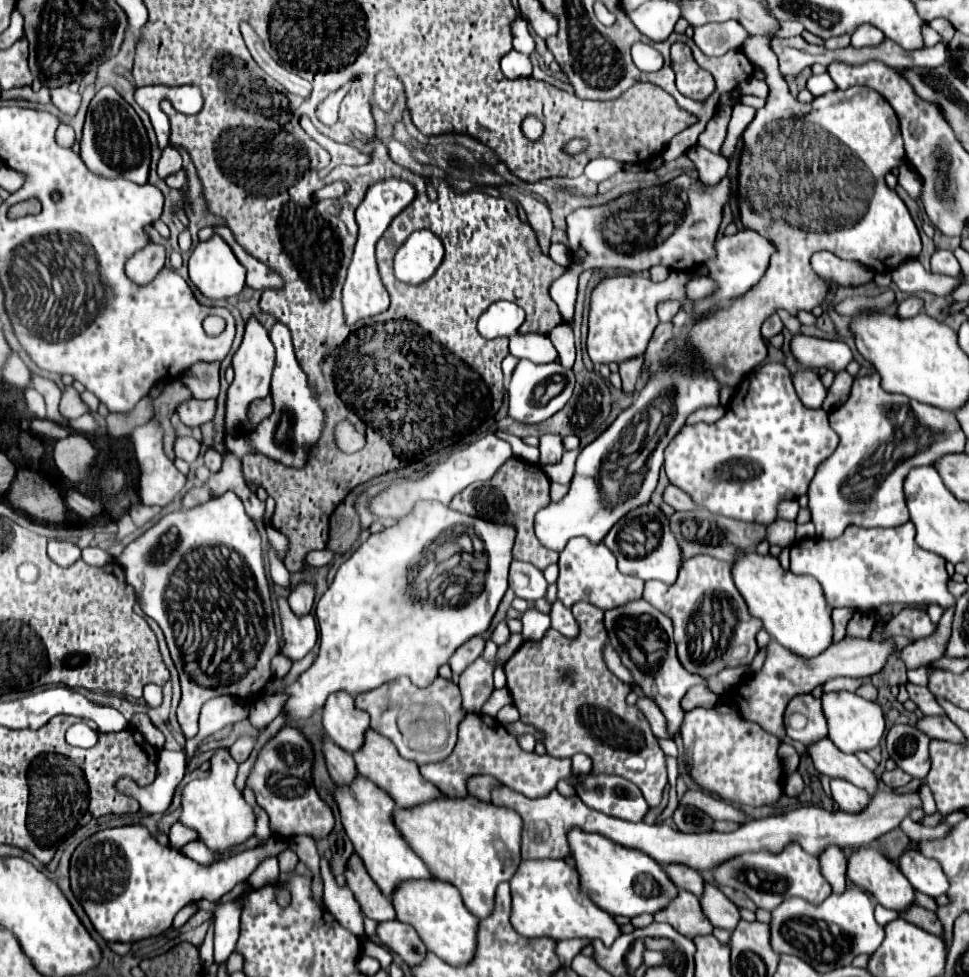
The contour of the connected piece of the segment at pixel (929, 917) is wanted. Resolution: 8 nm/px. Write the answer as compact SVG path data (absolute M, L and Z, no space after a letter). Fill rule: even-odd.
M916 904L914 908L910 908L910 912L906 912L904 920L912 922L912 924L920 926L922 930L932 932L932 934L936 934L936 936L940 936L940 934L942 934L942 924L938 922L936 914L934 914L932 910L926 910L926 908L918 906L918 904Z

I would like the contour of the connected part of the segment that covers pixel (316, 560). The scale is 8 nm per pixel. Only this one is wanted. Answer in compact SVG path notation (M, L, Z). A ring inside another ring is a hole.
M314 550L314 552L310 552L310 554L306 556L306 562L313 567L320 567L327 565L328 562L332 562L334 556L336 556L336 554L330 552L330 550Z

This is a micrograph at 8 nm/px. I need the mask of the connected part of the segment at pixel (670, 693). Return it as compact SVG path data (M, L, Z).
M636 600L626 606L604 612L604 624L612 648L618 652L622 664L632 672L636 686L646 696L650 696L650 700L654 700L658 708L662 708L662 714L666 716L666 724L668 724L666 732L670 738L674 738L680 732L686 714L680 706L682 696L690 686L708 684L708 680L702 676L694 676L686 672L686 668L682 668L672 638L672 622L654 606L650 606L646 600Z

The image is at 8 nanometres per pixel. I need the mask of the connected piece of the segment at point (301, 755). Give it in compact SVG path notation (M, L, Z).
M282 726L274 738L270 738L264 748L258 752L254 766L246 778L246 788L252 788L258 806L262 806L270 818L272 836L312 836L314 840L322 840L334 828L334 816L330 806L322 802L318 796L312 776L312 748L308 740L300 734L300 730Z

